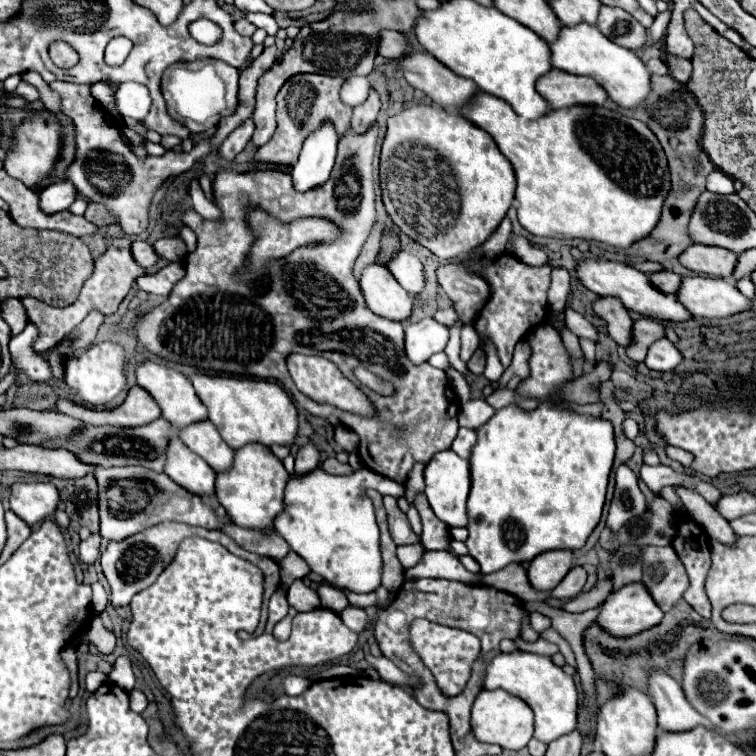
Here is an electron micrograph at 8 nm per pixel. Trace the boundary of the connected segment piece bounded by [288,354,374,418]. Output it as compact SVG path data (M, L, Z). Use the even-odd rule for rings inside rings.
M290 354L288 356L288 370L290 370L290 376L294 380L294 384L298 386L300 392L304 392L306 396L310 396L312 400L316 402L328 402L328 404L334 404L346 412L354 412L354 414L360 414L364 418L372 418L374 416L374 408L370 406L368 398L348 380L340 374L340 370L320 358L320 356L302 356L302 354Z

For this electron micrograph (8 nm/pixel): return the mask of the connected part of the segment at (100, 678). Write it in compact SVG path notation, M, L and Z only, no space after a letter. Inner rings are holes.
M90 672L86 676L86 686L90 686L90 692L96 692L106 680L108 680L106 674L102 674L102 672Z

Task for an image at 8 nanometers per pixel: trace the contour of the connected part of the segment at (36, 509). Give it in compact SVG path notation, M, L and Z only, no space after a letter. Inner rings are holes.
M16 482L10 494L10 508L26 524L36 526L58 506L58 490L50 482Z

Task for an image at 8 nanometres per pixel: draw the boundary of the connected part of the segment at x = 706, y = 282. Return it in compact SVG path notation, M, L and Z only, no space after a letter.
M704 276L682 278L676 298L692 316L702 318L726 318L750 306L750 300L740 294L734 282Z

